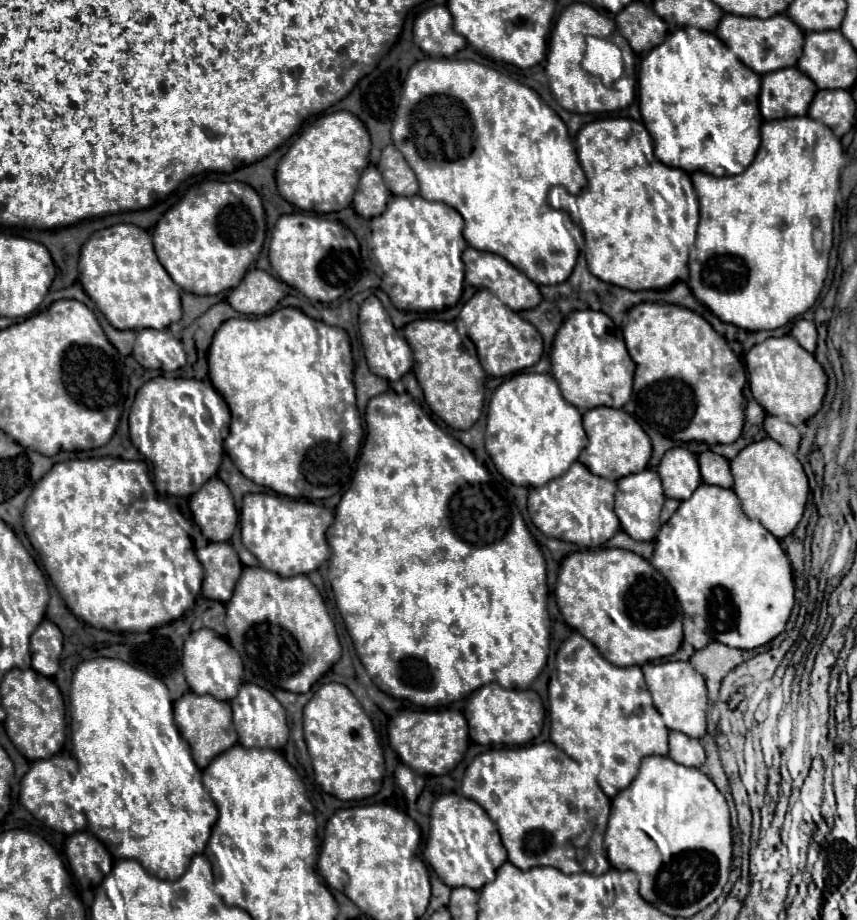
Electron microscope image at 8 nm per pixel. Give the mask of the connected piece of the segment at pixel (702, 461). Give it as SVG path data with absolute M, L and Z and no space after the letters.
M710 450L698 454L698 464L700 464L700 474L706 484L714 484L720 488L732 488L732 474L730 474L730 464L724 456L714 454Z

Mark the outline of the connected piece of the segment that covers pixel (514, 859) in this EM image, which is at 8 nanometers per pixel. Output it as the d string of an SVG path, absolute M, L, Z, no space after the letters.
M552 742L518 748L492 748L478 754L466 768L460 792L488 812L502 836L508 860L520 870L528 870L532 866L554 866L564 874L589 872L595 875L609 870L610 863L603 844L610 814L610 798L596 784L594 776L580 772L578 764Z

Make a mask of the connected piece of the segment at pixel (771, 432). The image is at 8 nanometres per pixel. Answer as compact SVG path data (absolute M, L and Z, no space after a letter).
M766 416L764 420L764 430L770 438L774 438L780 446L784 446L790 452L798 452L800 446L800 432L796 426L792 426L790 422L778 418L778 416Z

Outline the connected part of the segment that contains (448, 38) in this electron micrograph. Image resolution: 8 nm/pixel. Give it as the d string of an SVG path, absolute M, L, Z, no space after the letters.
M432 6L416 18L414 42L426 54L444 58L454 56L466 46L466 38L454 30L452 14L446 6Z

